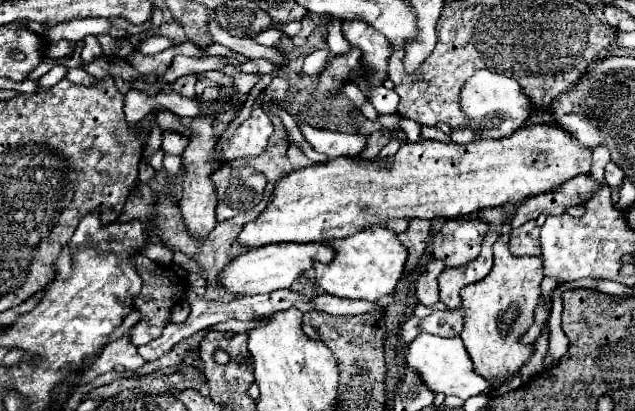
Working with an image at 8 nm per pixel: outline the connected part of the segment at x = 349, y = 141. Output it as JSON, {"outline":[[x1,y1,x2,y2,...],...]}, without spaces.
{"outline":[[292,114,300,132,310,142,316,152,326,154,330,160,338,156,358,156,366,144,366,136,362,134,342,134,336,130,322,130,310,126,300,114]]}

